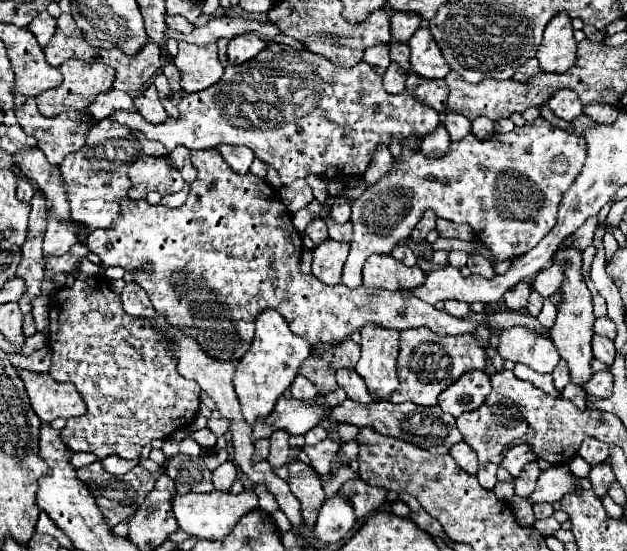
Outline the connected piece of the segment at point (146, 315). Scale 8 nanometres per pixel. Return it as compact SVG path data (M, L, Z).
M128 283L120 295L125 311L133 316L150 321L155 316L150 299L142 287L137 283Z

